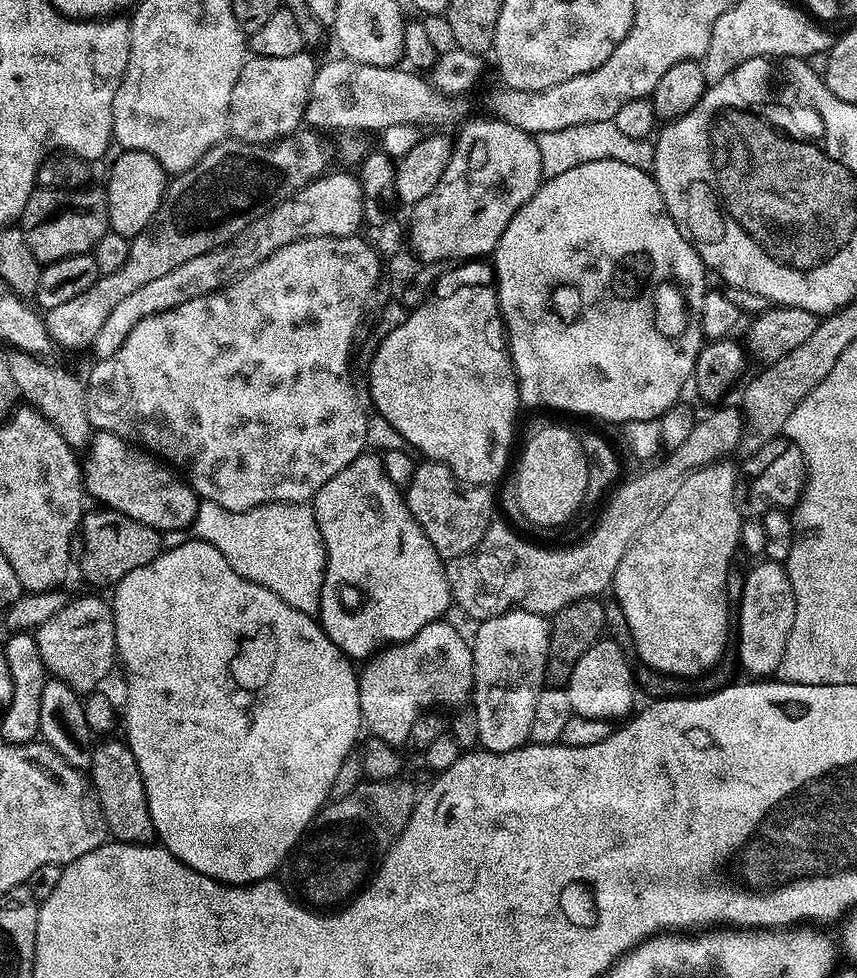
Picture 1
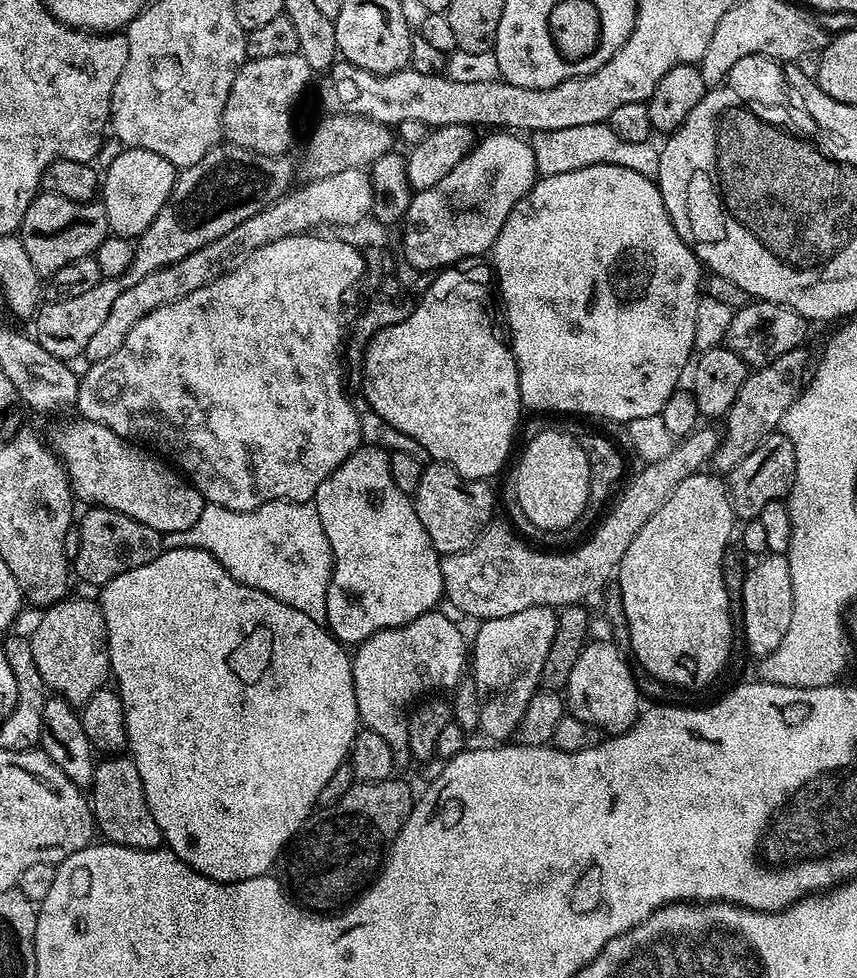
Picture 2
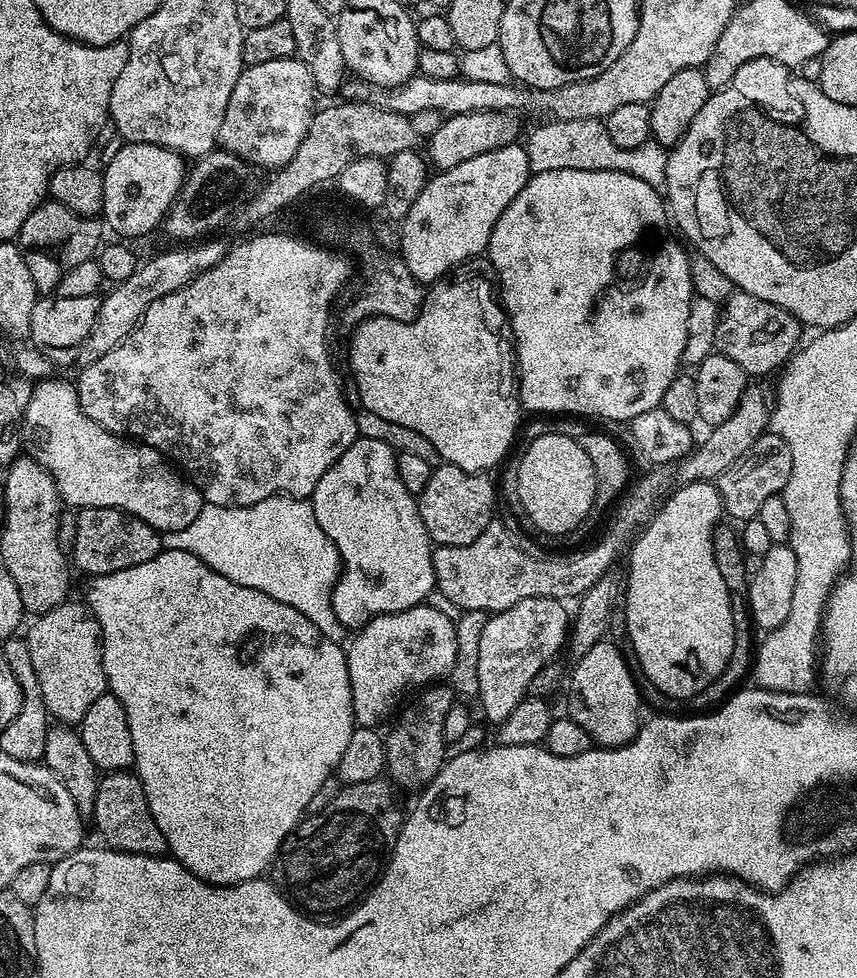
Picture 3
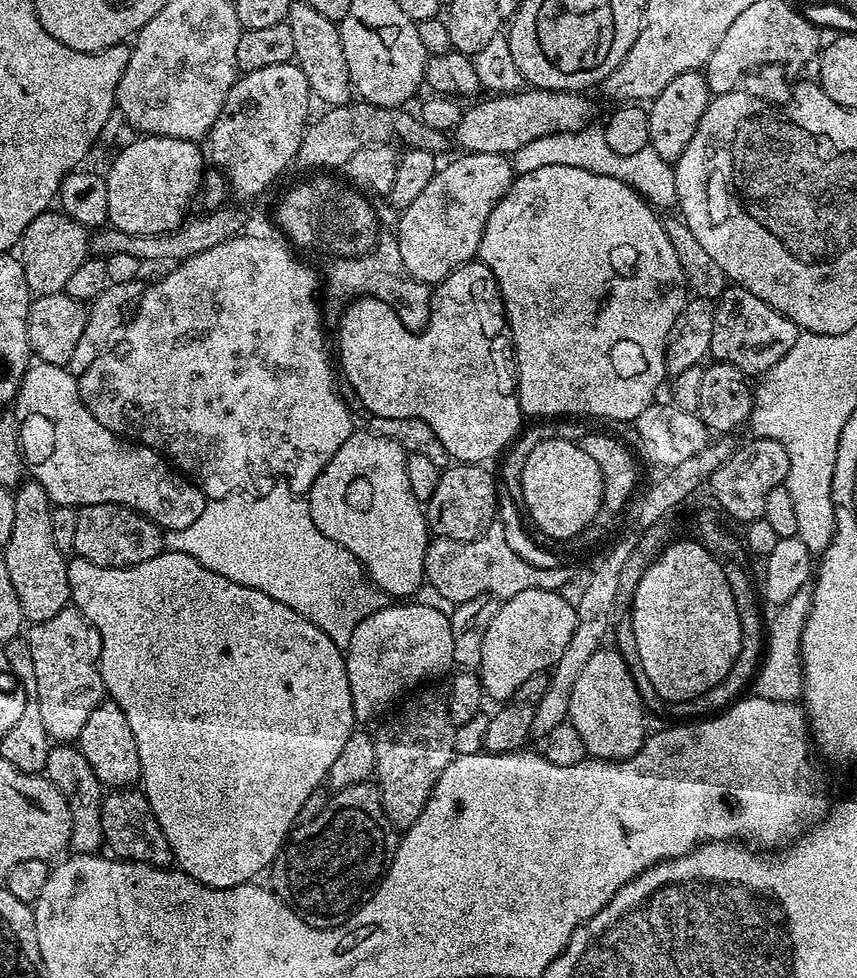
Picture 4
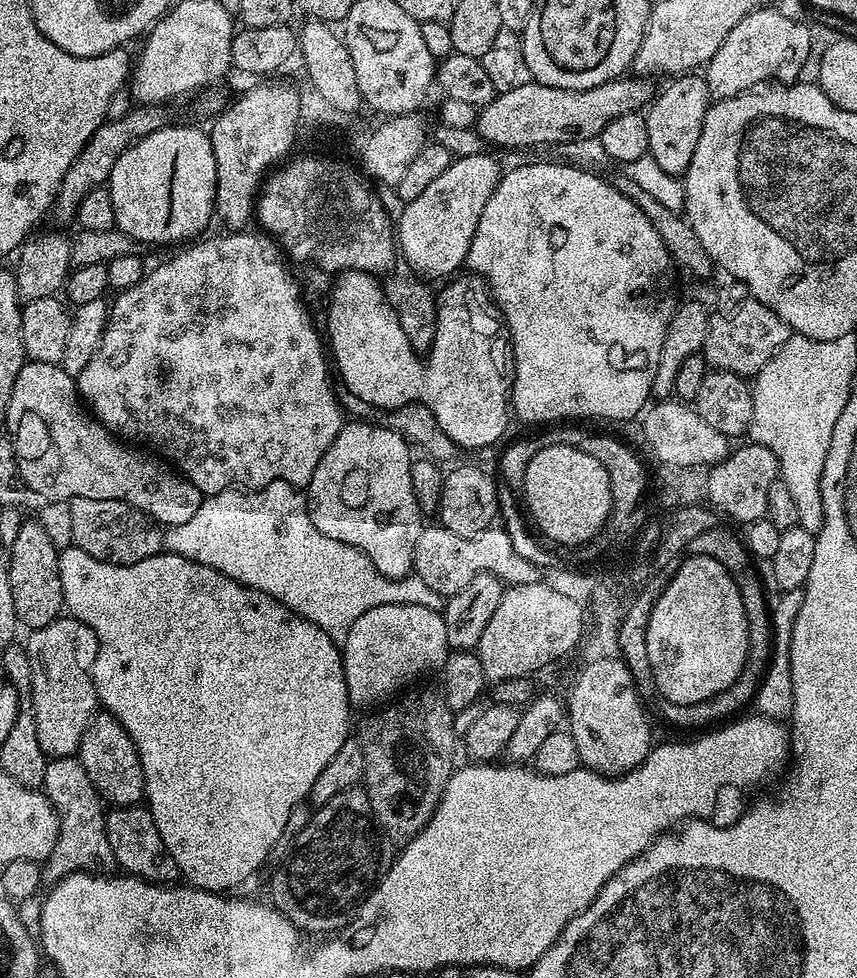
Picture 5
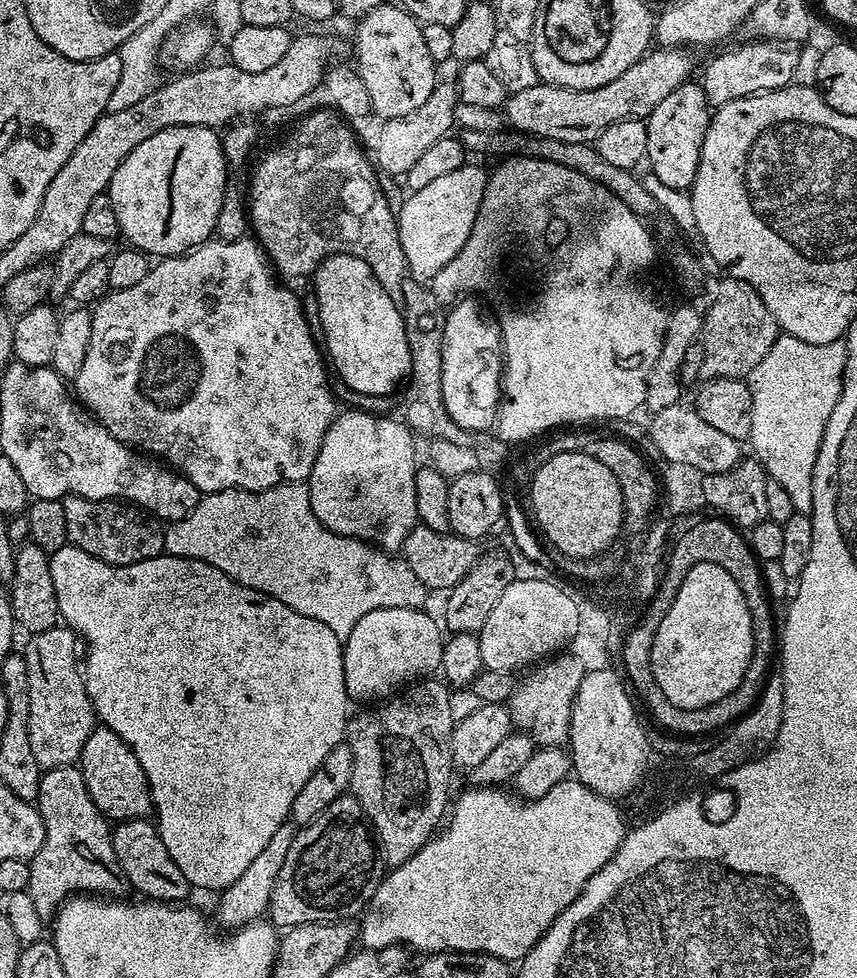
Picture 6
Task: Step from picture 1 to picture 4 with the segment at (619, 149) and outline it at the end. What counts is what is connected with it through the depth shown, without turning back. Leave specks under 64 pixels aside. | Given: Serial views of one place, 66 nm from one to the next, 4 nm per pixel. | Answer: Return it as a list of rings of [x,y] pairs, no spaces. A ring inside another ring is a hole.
[[[600,126],[534,138],[534,142],[526,142],[526,146],[511,153],[510,159],[516,176],[530,174],[530,170],[538,170],[542,166],[574,166],[578,170],[590,170],[590,174],[602,174],[606,178],[618,178],[618,182],[626,182],[626,186],[633,188],[657,210],[672,210],[677,207],[678,188],[673,161],[660,157],[658,150],[650,146],[637,150],[634,154],[618,154],[606,142],[606,134]]]

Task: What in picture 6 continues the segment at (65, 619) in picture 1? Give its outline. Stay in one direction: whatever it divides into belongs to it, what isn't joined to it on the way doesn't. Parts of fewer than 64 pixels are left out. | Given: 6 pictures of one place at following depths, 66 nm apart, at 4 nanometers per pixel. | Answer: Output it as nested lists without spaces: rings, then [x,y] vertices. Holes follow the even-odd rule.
[[[57,626],[37,632],[29,640],[32,641],[22,649],[22,655],[30,682],[30,751],[41,770],[76,764],[86,738],[98,724],[78,656],[76,660],[77,633],[67,626]]]

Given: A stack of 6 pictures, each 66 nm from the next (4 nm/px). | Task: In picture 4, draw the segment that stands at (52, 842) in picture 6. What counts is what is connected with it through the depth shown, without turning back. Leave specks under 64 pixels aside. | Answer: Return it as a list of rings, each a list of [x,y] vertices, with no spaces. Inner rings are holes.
[[[60,742],[49,747],[43,775],[47,776],[54,786],[58,786],[62,795],[68,798],[70,822],[72,823],[72,833],[68,839],[71,851],[76,854],[99,853],[104,844],[102,814],[100,813],[102,785],[94,774],[90,762],[82,758],[80,749],[75,743]]]

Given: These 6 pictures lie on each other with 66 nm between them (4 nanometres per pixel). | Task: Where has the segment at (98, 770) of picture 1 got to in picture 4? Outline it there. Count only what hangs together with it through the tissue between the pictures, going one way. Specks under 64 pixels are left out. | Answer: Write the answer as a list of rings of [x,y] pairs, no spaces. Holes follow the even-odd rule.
[[[139,787],[109,791],[100,801],[100,813],[104,844],[113,857],[137,860],[156,868],[167,868],[173,863],[172,851],[162,834],[162,826],[158,826],[158,818],[154,818],[154,810],[150,810],[150,802]]]

